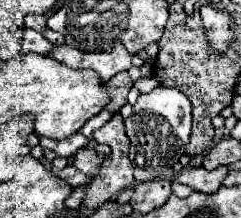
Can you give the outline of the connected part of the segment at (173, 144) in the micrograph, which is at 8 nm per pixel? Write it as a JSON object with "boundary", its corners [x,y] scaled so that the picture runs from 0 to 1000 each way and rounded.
{"boundary":[[[651,399],[627,427],[577,436],[552,482],[552,528],[519,546],[519,592],[544,638],[552,693],[552,803],[560,830],[635,830],[693,821],[701,775],[768,711],[768,674],[793,619],[793,472],[734,417],[693,399]]]}

